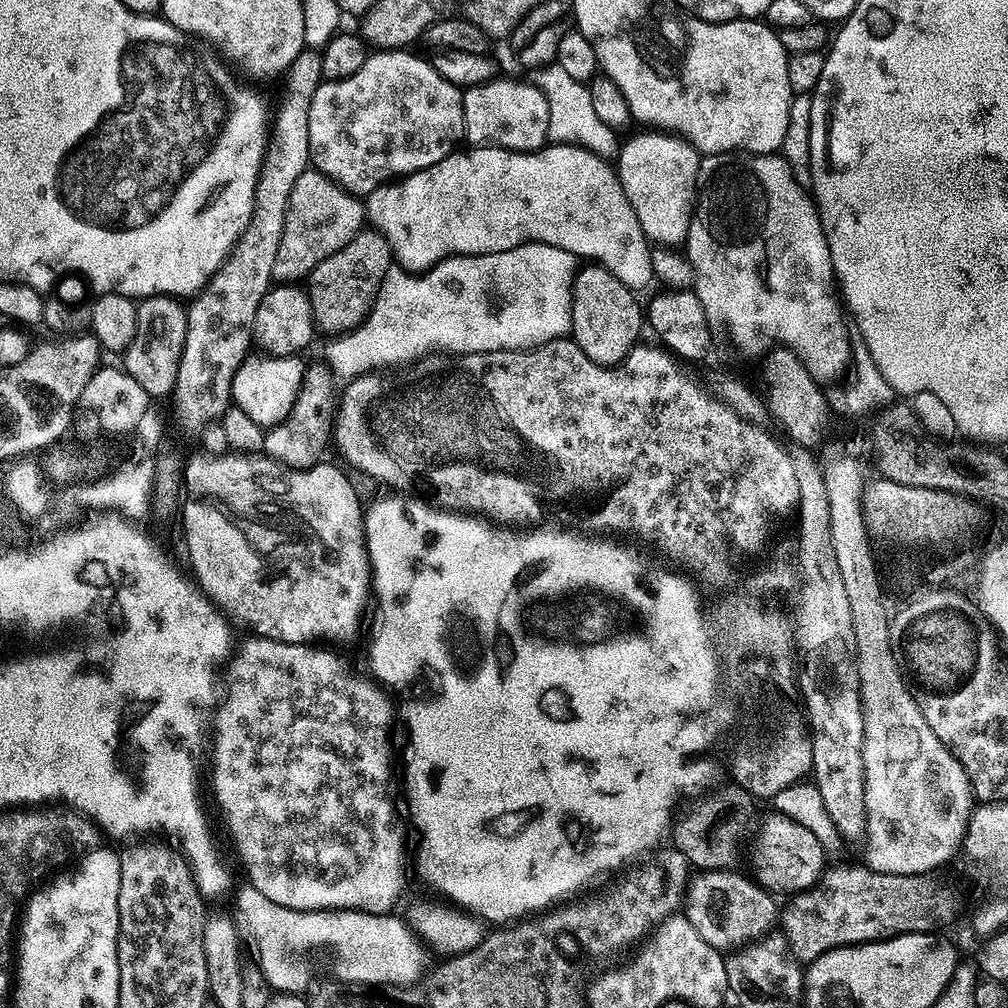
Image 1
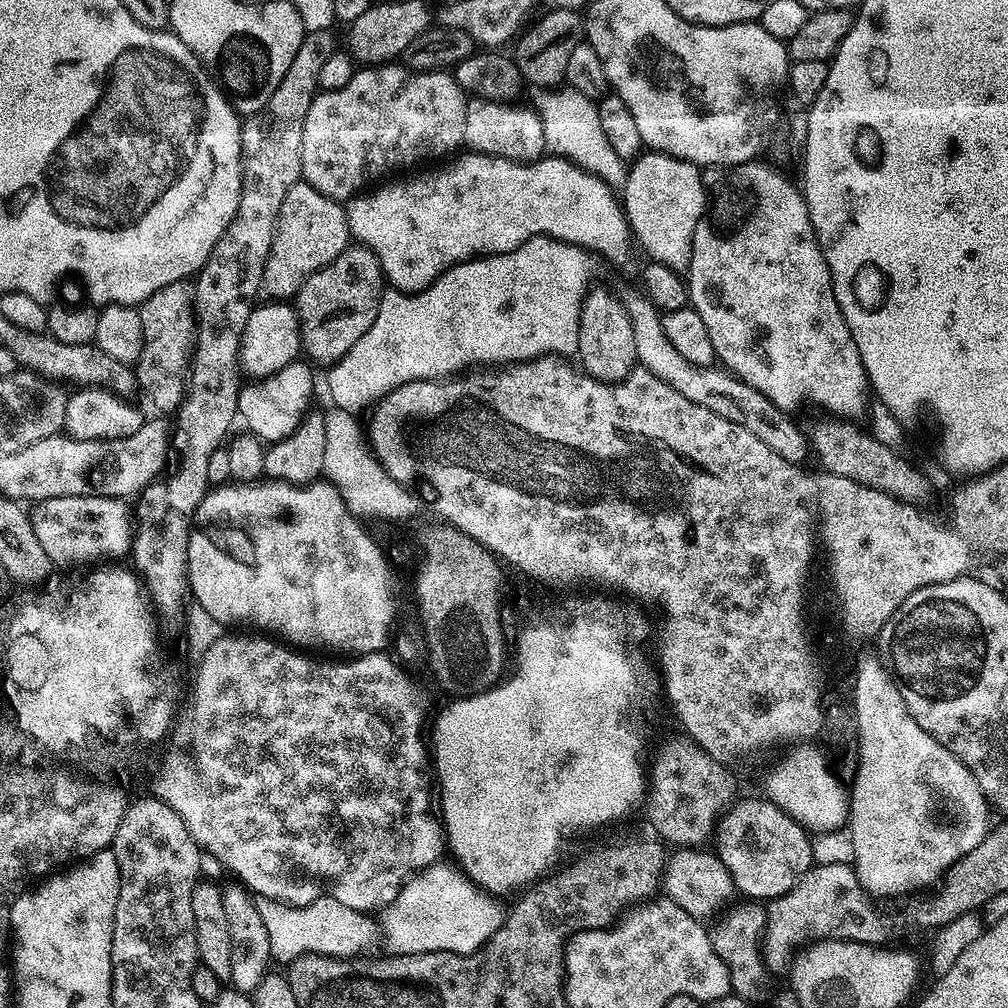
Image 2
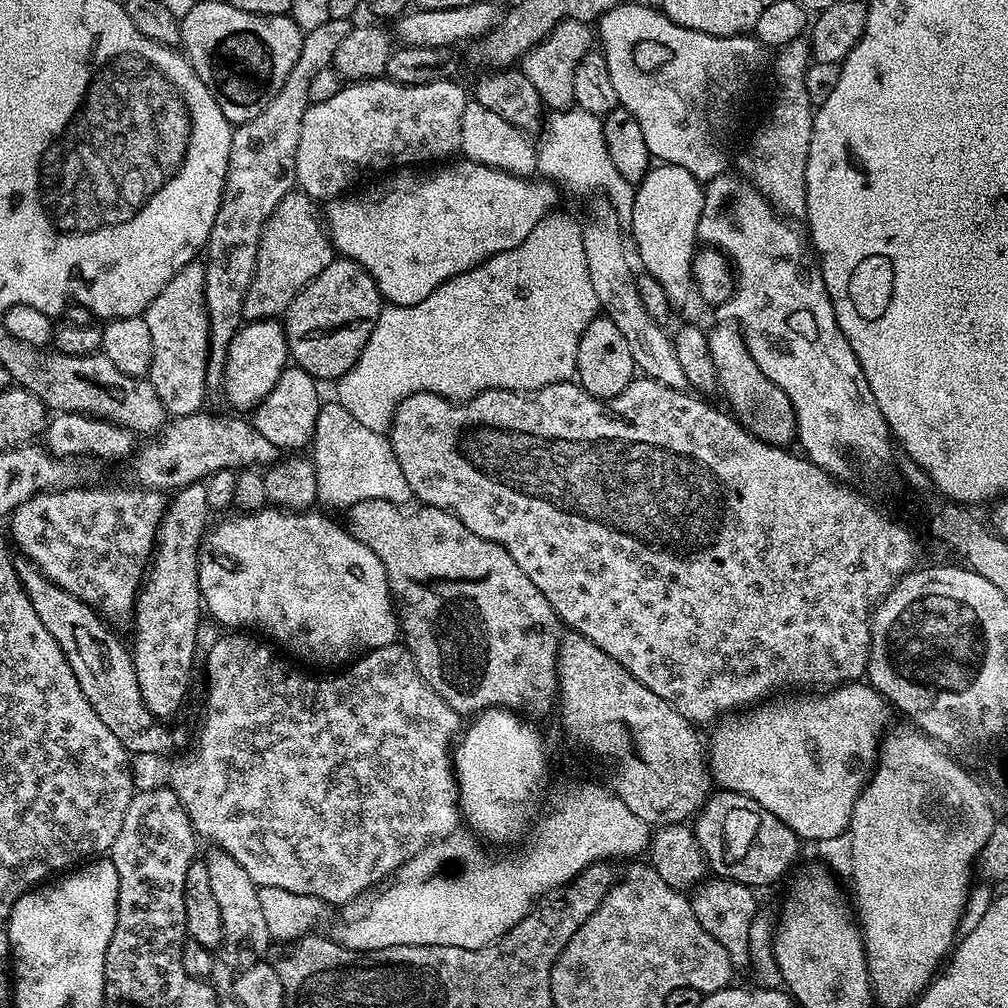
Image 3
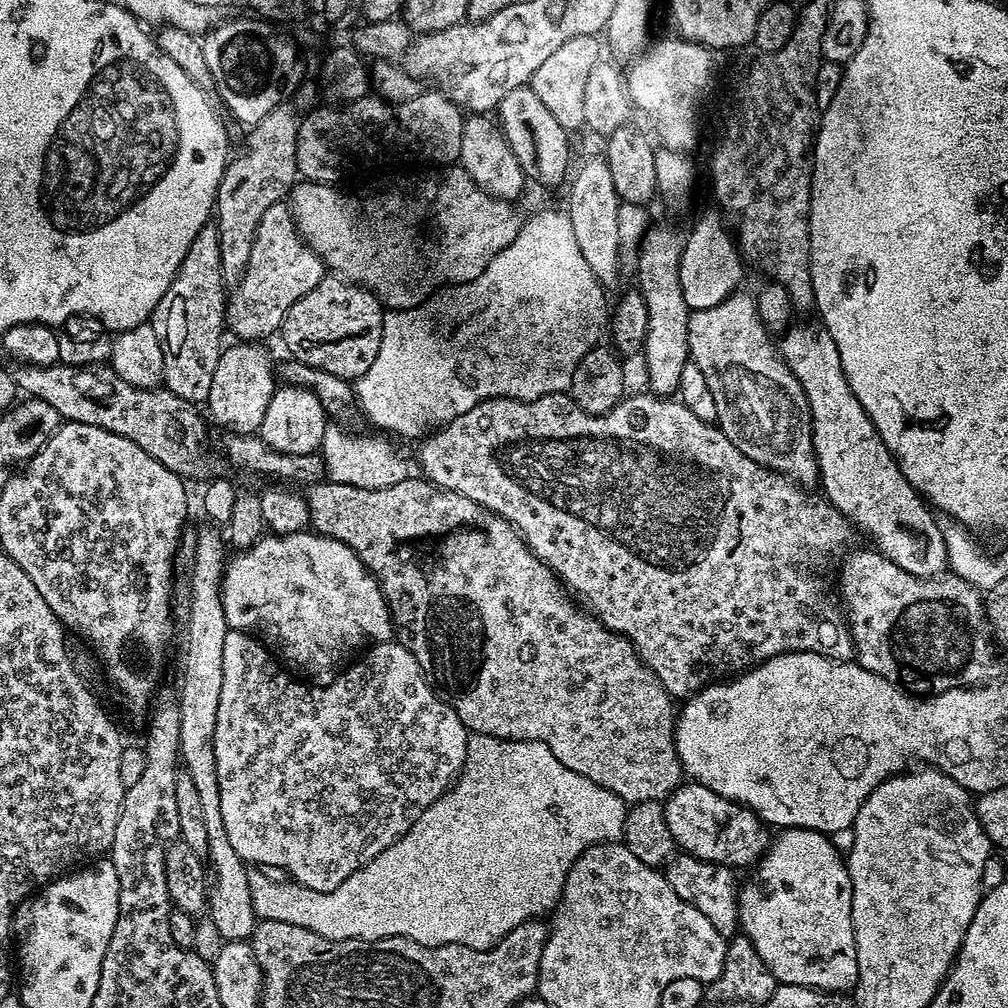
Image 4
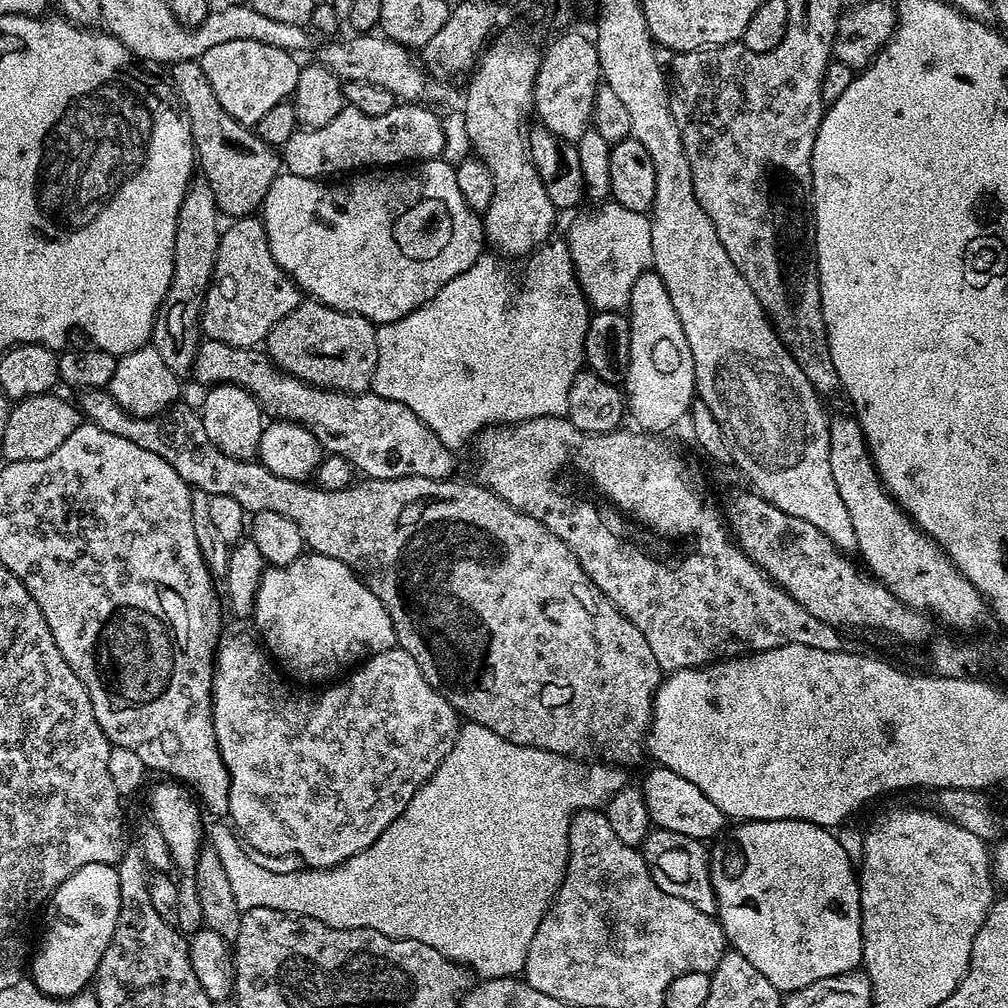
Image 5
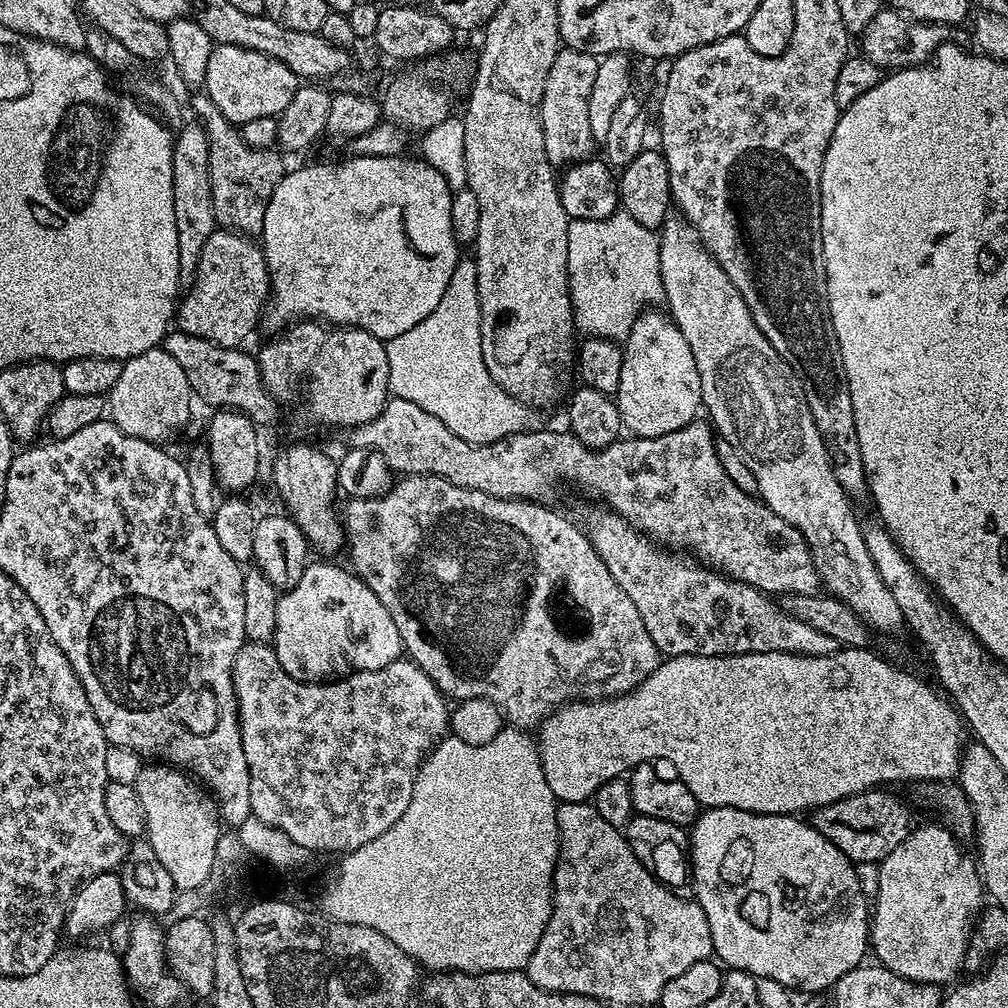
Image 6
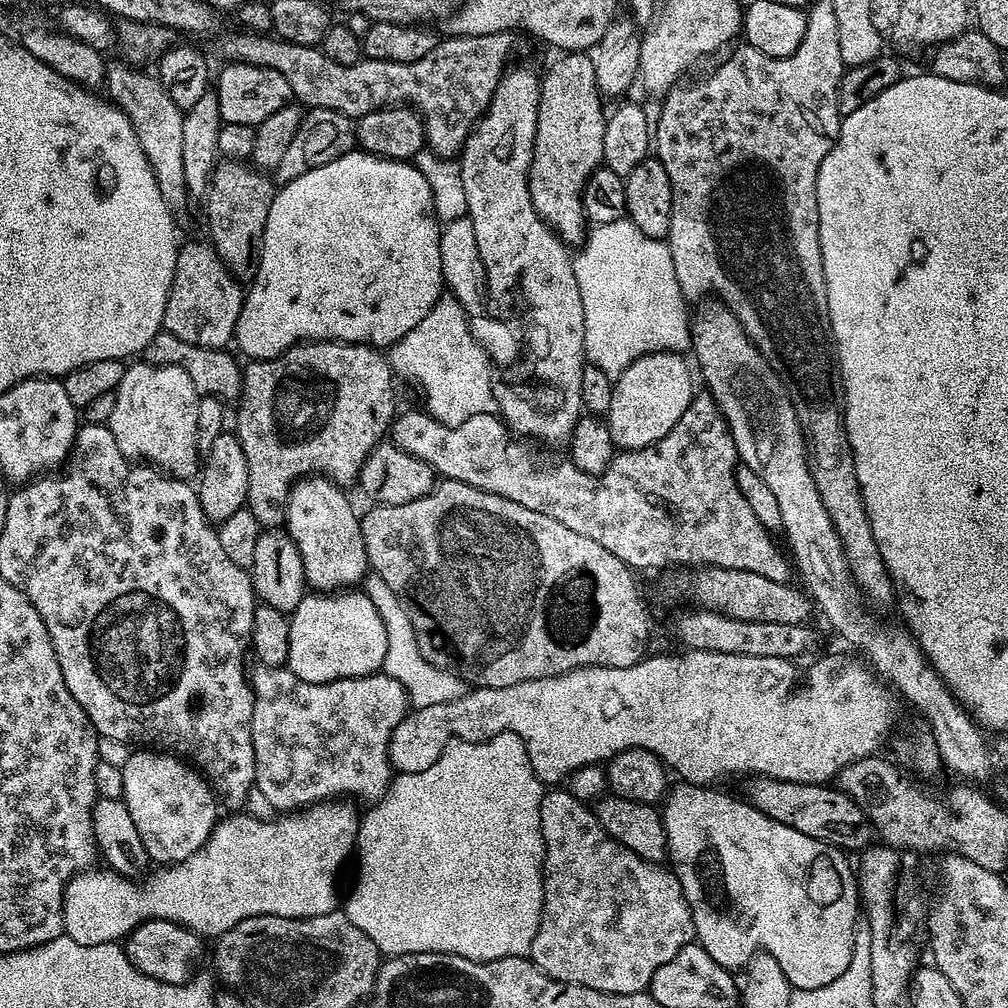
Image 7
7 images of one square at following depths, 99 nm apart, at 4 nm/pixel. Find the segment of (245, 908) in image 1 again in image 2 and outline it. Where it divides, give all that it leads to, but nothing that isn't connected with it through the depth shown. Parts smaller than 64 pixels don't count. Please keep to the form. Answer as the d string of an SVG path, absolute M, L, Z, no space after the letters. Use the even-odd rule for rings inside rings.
M329 896L300 908L264 897L257 897L255 904L270 937L272 957L277 963L292 964L307 955L351 960L354 956L370 951L382 940L382 928L375 917L351 910L350 906L344 906L338 899Z

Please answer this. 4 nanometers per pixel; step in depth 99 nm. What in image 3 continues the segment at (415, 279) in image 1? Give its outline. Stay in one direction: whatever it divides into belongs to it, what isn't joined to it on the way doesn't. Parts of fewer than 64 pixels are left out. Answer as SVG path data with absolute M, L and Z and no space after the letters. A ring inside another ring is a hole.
M560 210L553 211L530 230L528 236L523 237L515 248L500 252L497 256L491 256L484 264L471 268L468 272L458 274L450 278L438 290L434 290L422 302L417 304L401 304L399 306L384 306L380 309L380 317L362 350L362 354L356 360L356 365L349 372L335 381L335 399L346 410L350 410L355 418L369 430L387 433L392 427L392 418L400 402L407 396L413 396L416 392L433 392L444 396L453 402L471 400L479 392L485 392L491 388L501 388L511 392L537 392L547 384L562 384L571 381L576 375L576 363L578 362L578 342L586 330L586 326L601 311L598 302L598 294L594 294L594 282L590 282L590 270L586 266L586 250L581 225L575 224L568 216L563 216Z

